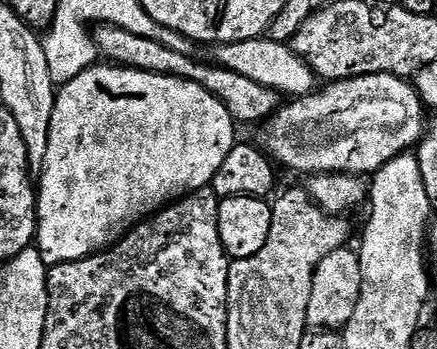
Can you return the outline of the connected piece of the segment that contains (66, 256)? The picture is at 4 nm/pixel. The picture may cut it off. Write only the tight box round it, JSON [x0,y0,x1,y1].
[35,65,235,267]

